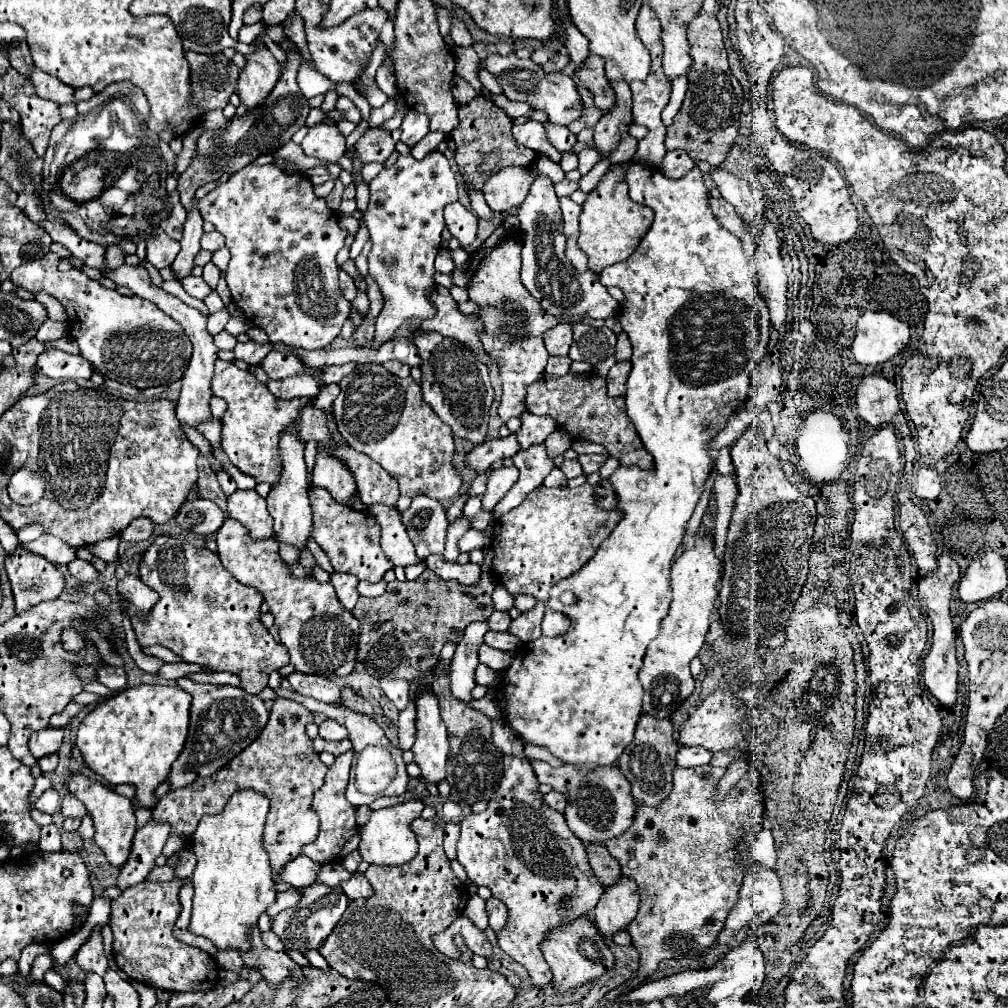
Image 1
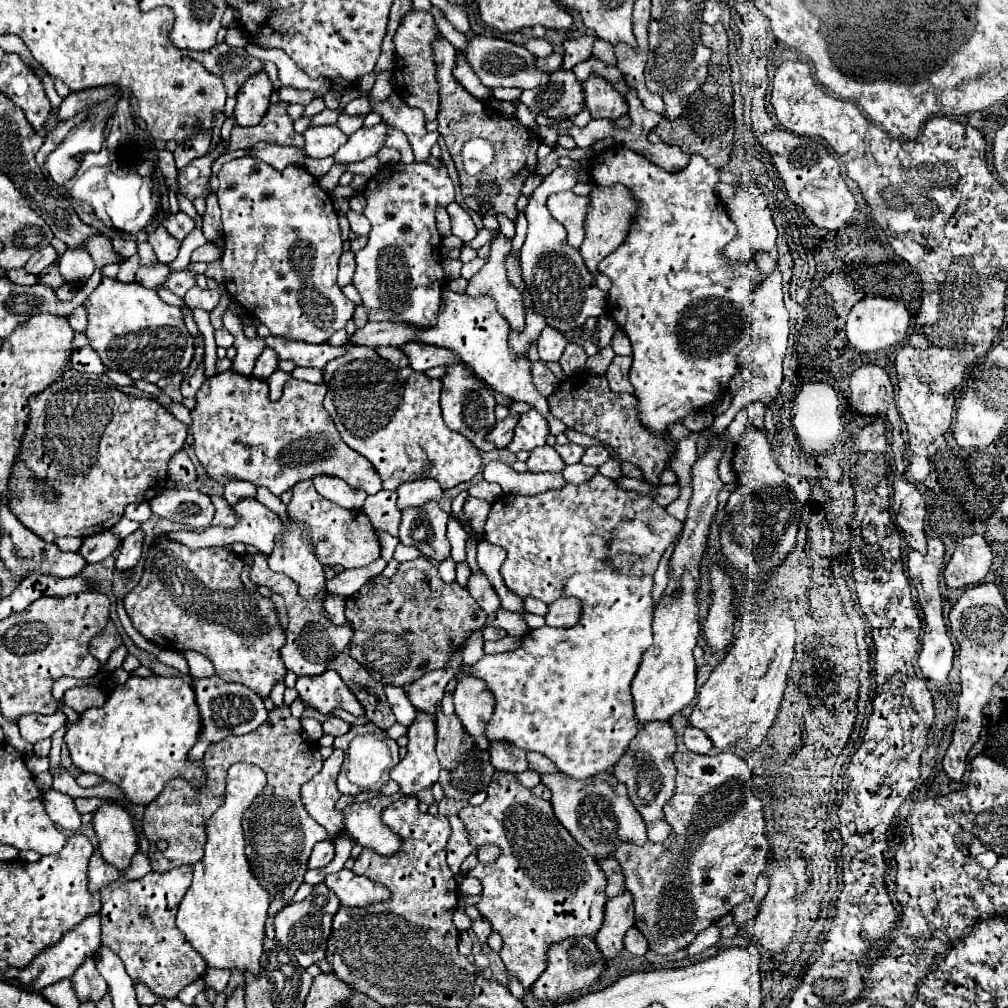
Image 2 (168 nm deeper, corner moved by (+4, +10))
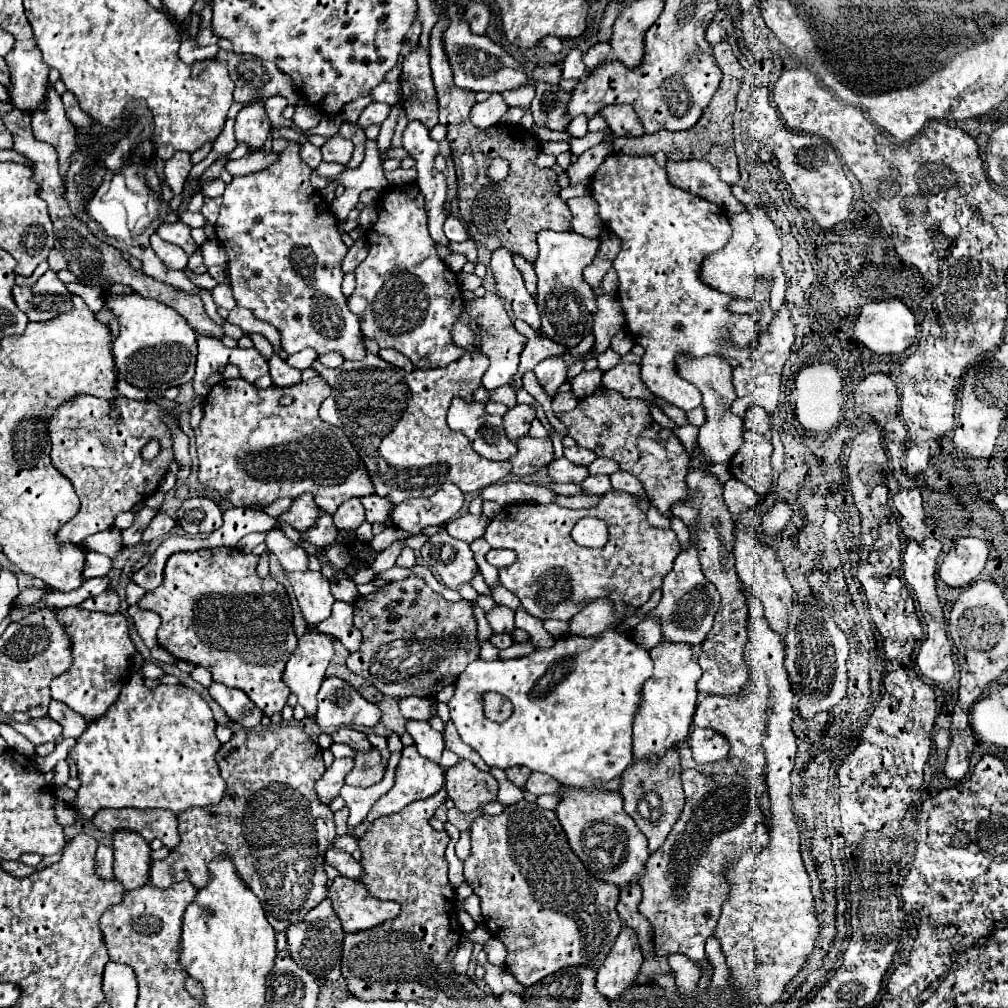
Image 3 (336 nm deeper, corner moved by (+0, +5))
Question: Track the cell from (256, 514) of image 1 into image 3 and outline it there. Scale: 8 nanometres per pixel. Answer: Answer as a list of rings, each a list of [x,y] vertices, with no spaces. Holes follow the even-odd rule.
[[[278,528],[268,530],[266,546],[272,554],[278,556],[284,570],[308,570],[308,566],[306,566],[308,554],[300,546],[296,546],[290,538],[286,538],[282,530],[278,530]]]

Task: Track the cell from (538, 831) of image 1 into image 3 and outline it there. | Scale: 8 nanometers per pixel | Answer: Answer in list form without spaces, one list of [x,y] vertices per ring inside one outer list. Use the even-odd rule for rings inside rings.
[[[520,800],[504,808],[498,816],[482,814],[472,826],[472,850],[464,860],[464,876],[474,894],[480,896],[484,924],[494,938],[504,942],[508,956],[506,968],[524,986],[530,988],[538,980],[556,970],[576,964],[594,964],[606,958],[622,922],[616,914],[618,888],[602,882],[580,862],[568,844],[568,838],[552,810],[544,810],[534,802]]]

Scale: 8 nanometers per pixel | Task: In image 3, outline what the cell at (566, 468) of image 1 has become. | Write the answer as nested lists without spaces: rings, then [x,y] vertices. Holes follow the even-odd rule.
[[[572,446],[572,448],[564,448],[564,458],[568,458],[572,464],[588,466],[588,464],[594,462],[596,454],[592,450],[586,450],[586,448],[580,448],[580,446]]]

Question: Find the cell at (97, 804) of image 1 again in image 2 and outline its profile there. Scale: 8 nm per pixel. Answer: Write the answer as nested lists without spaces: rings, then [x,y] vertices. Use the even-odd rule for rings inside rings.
[[[104,803],[94,813],[92,825],[104,861],[112,863],[118,871],[126,871],[138,851],[138,835],[128,811],[118,803]]]

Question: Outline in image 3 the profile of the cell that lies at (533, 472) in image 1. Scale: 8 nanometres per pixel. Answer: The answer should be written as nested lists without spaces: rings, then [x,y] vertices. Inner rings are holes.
[[[560,458],[560,460],[554,460],[548,468],[548,476],[554,480],[554,482],[574,482],[574,484],[580,484],[580,480],[584,480],[588,476],[586,468],[584,466],[576,466],[576,464],[570,464],[566,458]]]

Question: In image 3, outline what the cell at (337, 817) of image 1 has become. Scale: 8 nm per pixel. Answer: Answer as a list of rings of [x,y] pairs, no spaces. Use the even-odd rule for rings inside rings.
[[[338,758],[334,764],[324,772],[324,776],[316,782],[316,794],[322,804],[330,804],[344,786],[344,776],[354,768],[352,758]]]

